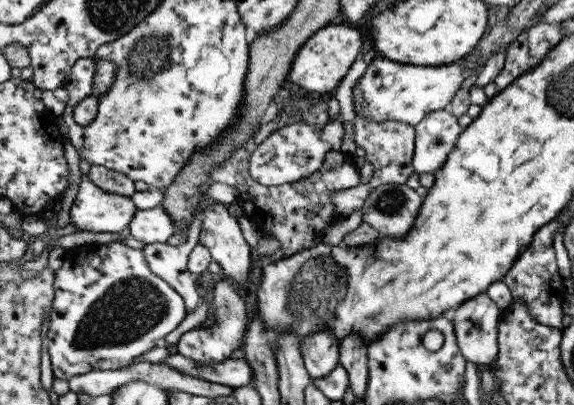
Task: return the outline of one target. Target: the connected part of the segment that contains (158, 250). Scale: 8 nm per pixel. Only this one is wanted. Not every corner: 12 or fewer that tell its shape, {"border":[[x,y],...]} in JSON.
{"border":[[194,210],[185,243],[146,244],[150,272],[180,294],[185,313],[199,303],[197,276],[187,257],[198,244],[201,213]]}

